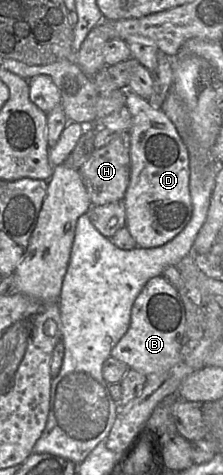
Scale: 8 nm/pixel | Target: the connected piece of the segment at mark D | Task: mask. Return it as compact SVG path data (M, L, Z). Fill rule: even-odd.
M126 89L125 106L132 117L130 128L131 172L123 199L126 227L138 247L159 247L178 235L187 225L192 215L189 191L189 154L176 127L160 108L155 108L149 100L140 97L129 89Z

